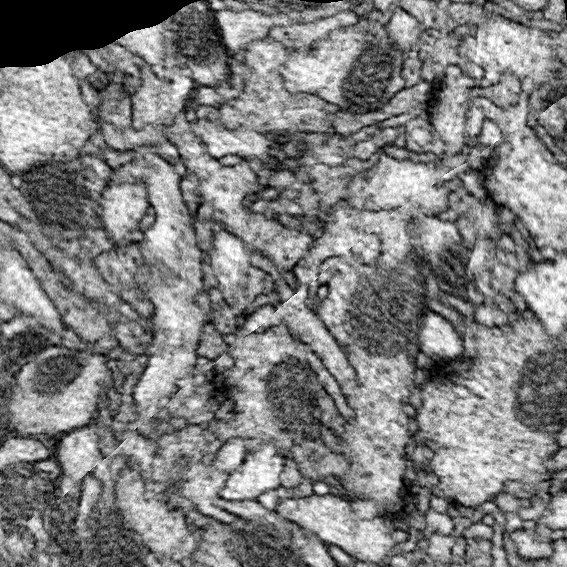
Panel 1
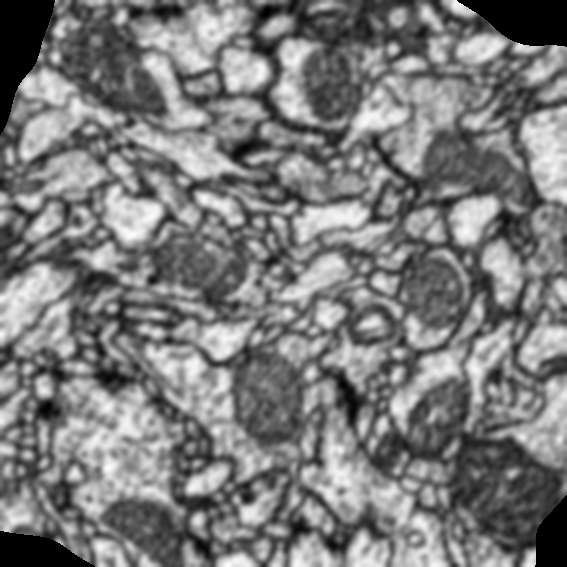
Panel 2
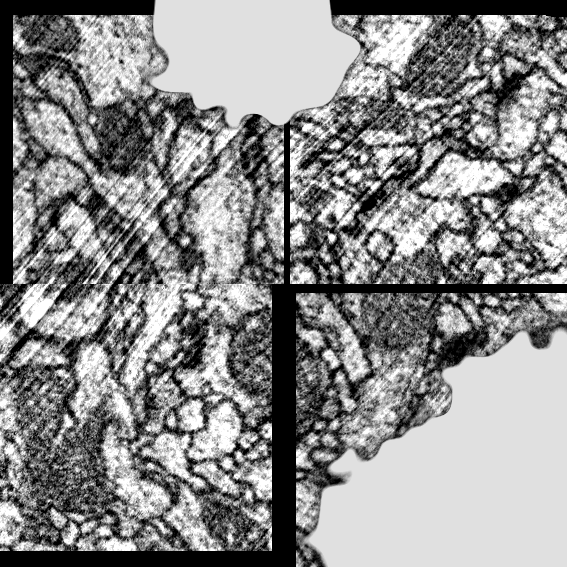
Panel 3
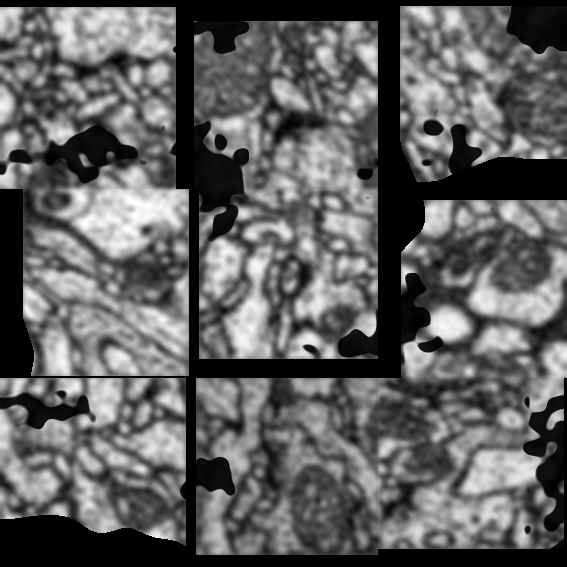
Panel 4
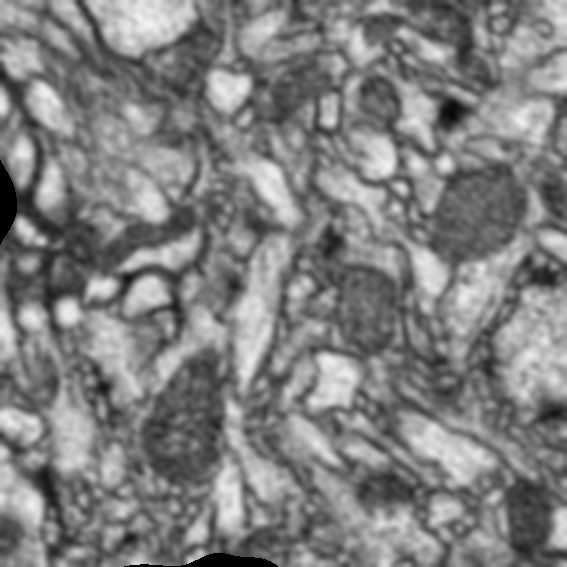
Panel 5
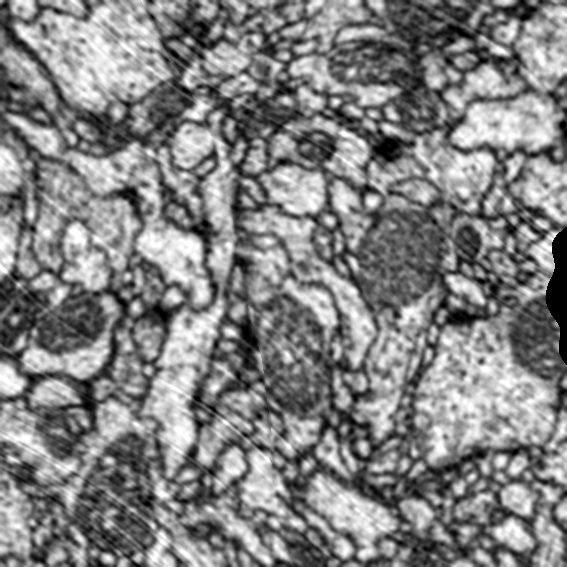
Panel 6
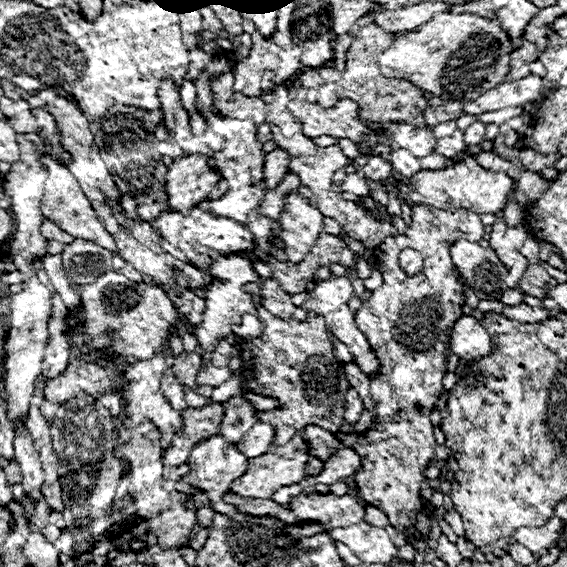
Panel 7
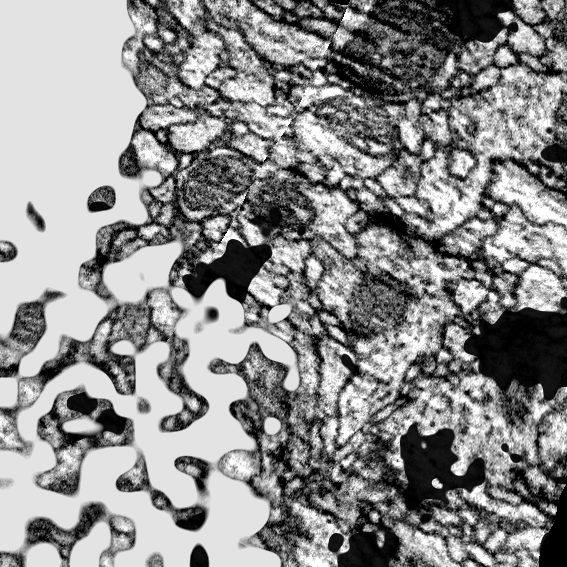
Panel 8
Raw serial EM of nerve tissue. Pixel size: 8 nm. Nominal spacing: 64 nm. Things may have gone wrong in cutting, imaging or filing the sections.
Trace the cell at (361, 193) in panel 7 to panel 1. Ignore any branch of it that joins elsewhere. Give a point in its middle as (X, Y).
(287, 208)

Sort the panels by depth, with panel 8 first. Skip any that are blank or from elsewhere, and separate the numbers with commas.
8, 2, 5, 6, 4, 3, 1, 7

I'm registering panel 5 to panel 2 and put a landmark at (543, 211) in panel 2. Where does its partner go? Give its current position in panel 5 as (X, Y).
(209, 20)

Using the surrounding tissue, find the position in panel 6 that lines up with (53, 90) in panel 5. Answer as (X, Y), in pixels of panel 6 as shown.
(14, 155)

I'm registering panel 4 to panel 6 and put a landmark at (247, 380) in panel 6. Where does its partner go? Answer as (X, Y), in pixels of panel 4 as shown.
(276, 498)

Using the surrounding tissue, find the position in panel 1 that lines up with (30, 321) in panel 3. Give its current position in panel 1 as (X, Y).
(9, 422)

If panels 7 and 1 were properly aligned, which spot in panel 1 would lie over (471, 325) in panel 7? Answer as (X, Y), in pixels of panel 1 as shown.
(436, 324)

